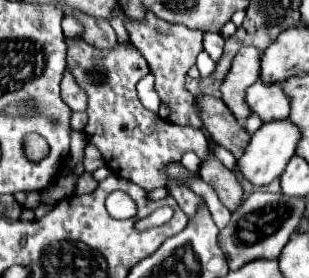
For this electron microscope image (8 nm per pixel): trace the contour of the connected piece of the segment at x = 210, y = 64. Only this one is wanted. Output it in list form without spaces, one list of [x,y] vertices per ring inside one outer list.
[[[201,52],[199,58],[197,58],[197,68],[199,68],[201,76],[211,76],[215,72],[215,68],[217,68],[217,62],[211,60],[211,56],[207,52]]]

